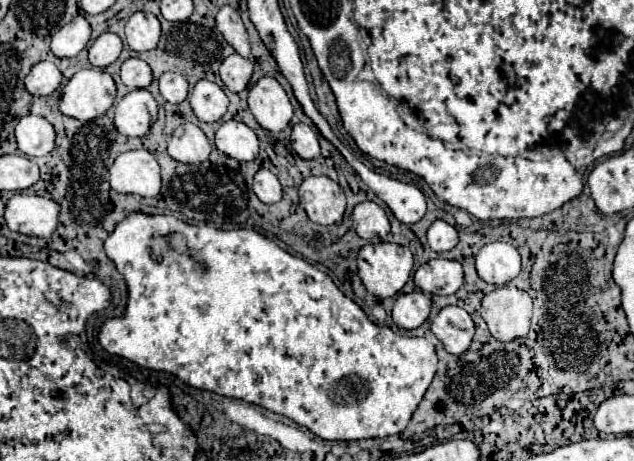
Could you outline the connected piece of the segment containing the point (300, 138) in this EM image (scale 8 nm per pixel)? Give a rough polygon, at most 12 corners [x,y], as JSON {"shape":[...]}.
{"shape":[[293,126],[291,146],[305,160],[321,154],[317,132]]}

